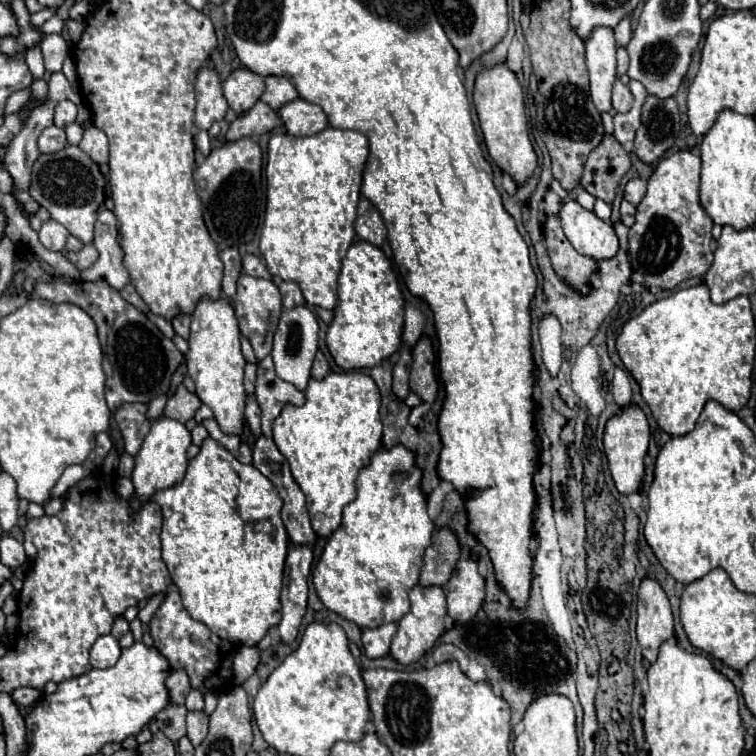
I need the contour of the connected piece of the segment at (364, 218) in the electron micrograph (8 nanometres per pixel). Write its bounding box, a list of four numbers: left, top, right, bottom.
[354,197,386,247]

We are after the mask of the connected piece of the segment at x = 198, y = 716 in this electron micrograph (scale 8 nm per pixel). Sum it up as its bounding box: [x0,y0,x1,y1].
[186,711,208,747]

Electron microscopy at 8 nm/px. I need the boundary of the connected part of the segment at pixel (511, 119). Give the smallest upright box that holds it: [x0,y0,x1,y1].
[473,65,538,185]

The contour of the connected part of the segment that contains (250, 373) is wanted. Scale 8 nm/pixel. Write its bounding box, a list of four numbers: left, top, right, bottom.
[244,363,256,393]

